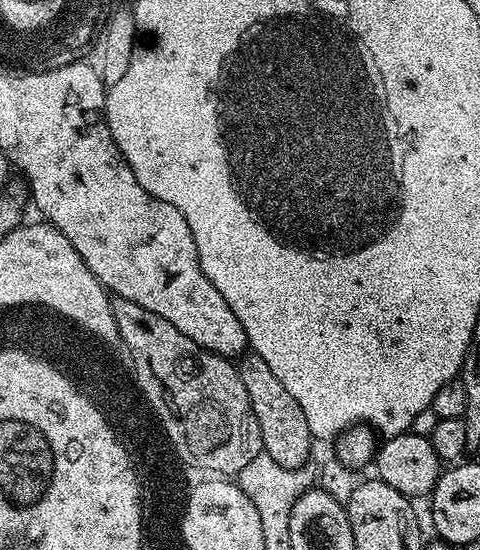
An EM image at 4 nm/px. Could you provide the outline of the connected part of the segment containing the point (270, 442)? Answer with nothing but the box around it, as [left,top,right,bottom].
[238,351,314,469]

